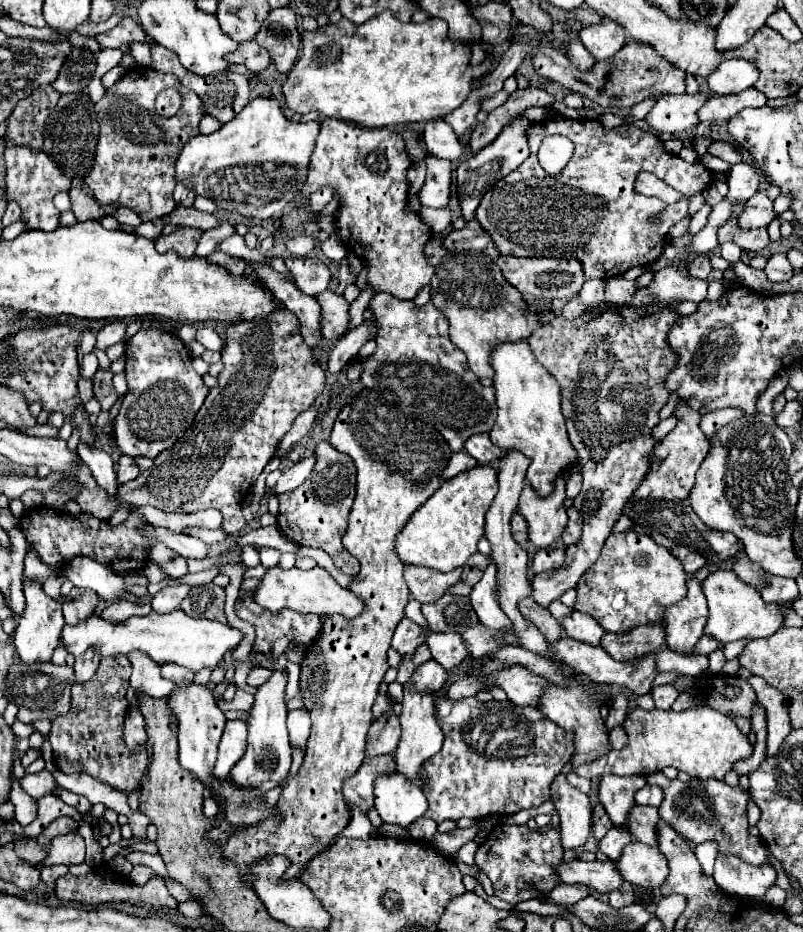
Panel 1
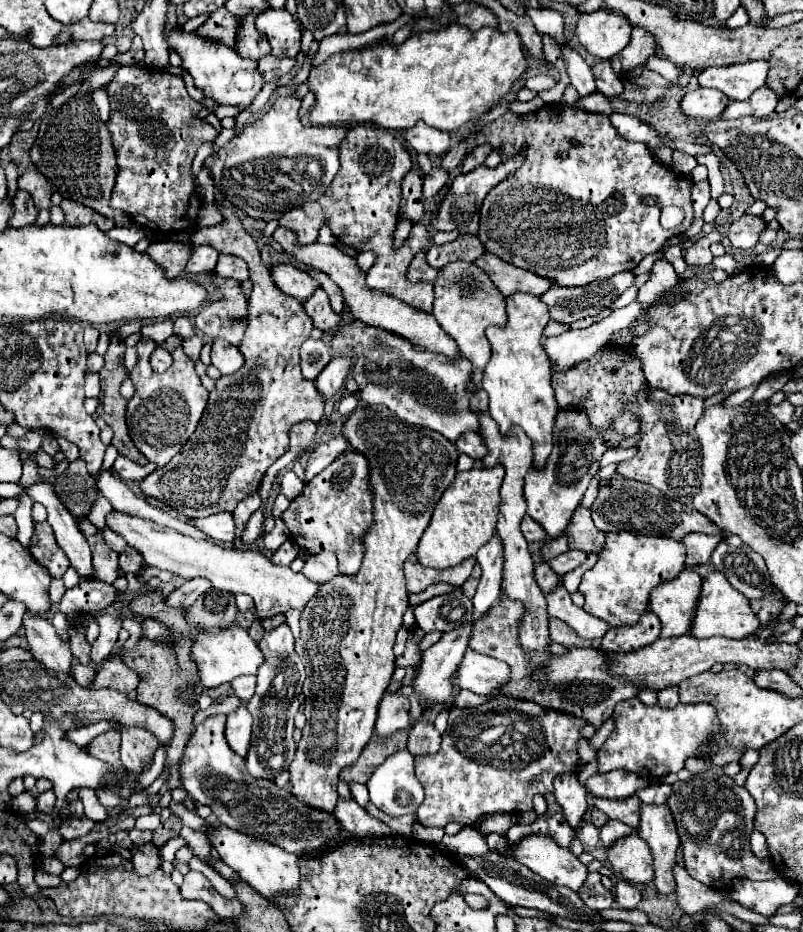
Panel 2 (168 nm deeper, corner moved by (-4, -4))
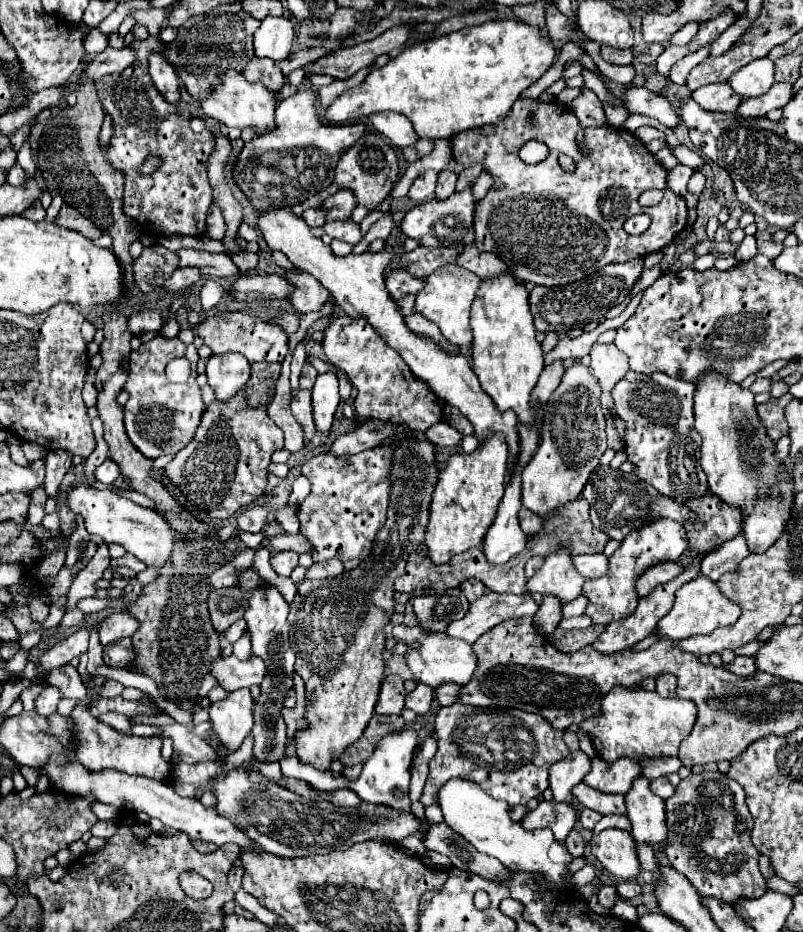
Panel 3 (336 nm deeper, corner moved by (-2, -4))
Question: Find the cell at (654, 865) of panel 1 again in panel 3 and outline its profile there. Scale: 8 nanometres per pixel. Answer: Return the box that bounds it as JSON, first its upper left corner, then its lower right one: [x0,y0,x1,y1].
[590,829,640,879]

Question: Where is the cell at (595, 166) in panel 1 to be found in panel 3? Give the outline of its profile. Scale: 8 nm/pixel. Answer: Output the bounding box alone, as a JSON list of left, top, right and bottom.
[450,97,688,287]

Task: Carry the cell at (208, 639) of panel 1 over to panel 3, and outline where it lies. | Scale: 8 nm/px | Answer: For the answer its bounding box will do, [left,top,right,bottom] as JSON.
[210,655,266,691]

